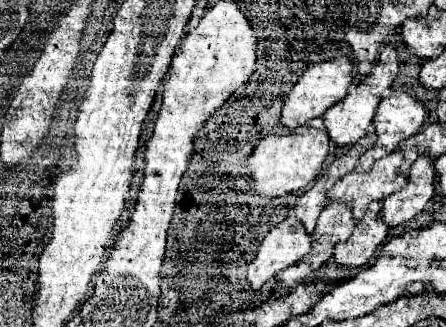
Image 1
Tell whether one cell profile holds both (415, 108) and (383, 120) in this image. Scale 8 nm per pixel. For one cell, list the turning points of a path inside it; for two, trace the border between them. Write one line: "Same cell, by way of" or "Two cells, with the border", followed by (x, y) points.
Same cell, by way of (383, 117)

